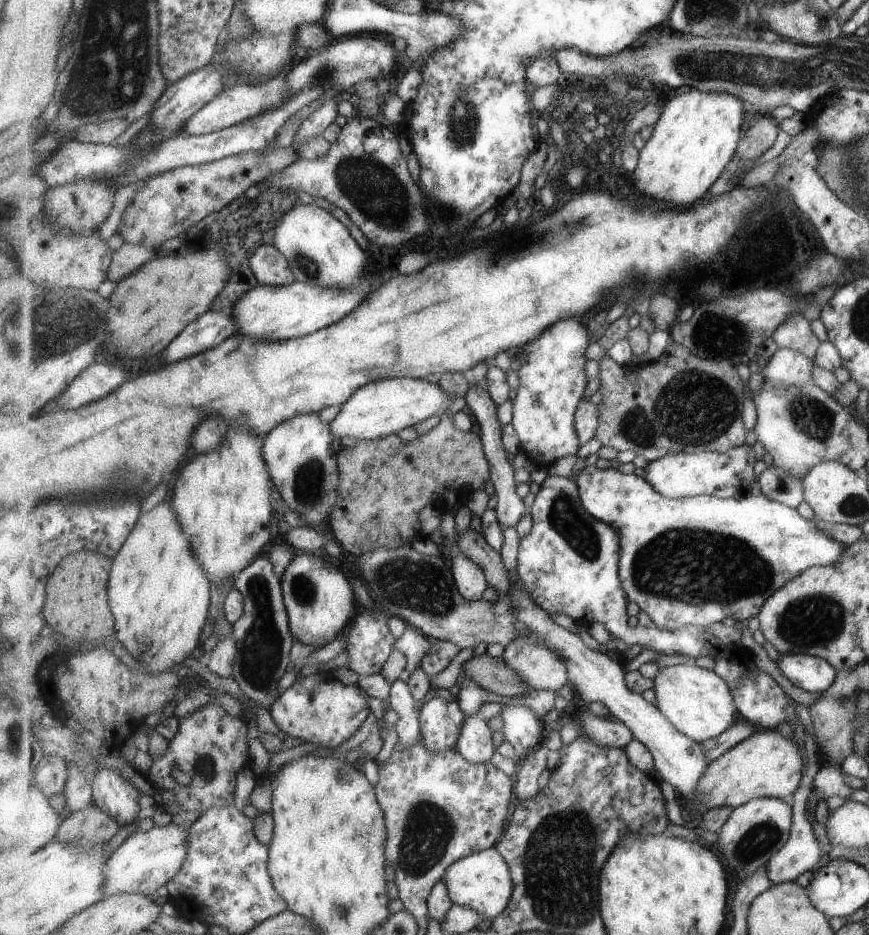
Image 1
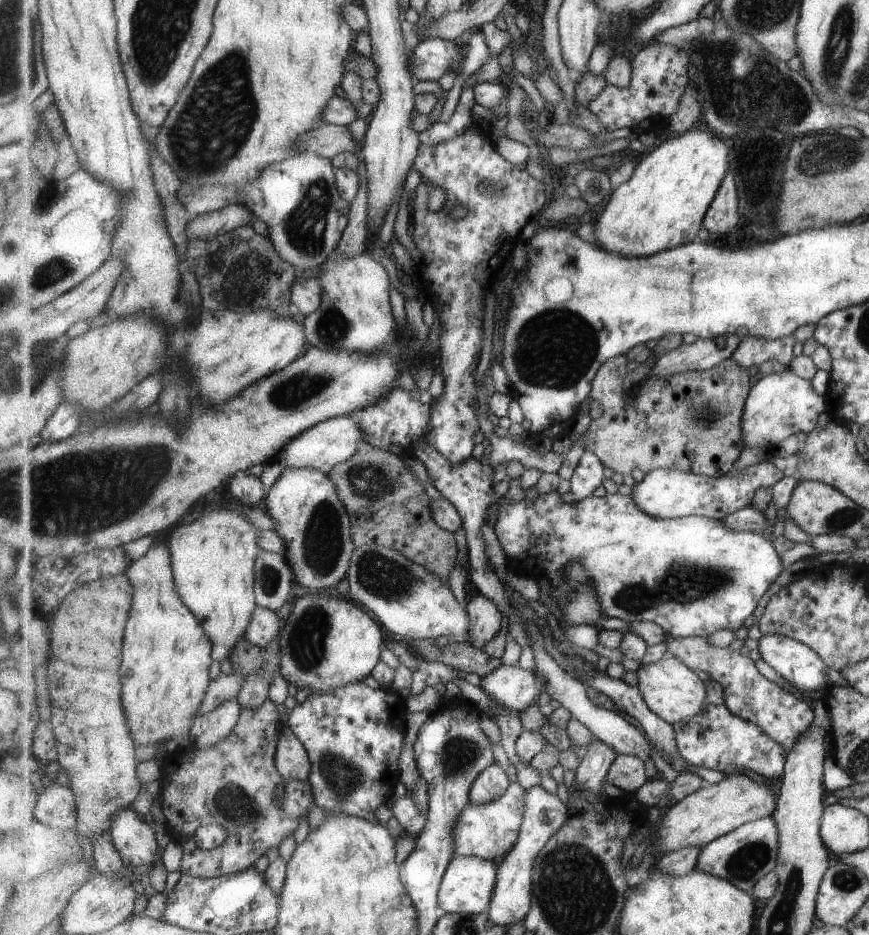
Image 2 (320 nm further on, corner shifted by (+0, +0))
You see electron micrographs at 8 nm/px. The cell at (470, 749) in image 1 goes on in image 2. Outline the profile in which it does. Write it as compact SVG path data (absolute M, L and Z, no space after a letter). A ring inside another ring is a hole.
M495 761L476 778L470 798L475 803L487 804L501 798L510 786L507 772Z

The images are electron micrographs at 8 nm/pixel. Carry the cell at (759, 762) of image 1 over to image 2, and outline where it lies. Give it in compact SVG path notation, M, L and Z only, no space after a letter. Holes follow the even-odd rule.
M726 775L717 784L707 784L687 798L677 801L665 813L666 816L656 832L651 849L653 852L661 851L663 854L685 847L701 849L744 824L763 817L771 817L778 805L778 798L771 790L768 781L761 786L746 775Z

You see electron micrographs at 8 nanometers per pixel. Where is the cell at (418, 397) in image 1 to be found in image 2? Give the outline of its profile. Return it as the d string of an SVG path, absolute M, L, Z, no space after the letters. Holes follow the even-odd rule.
M350 416L335 417L326 421L321 421L319 424L304 430L299 433L298 437L292 438L287 446L278 454L281 464L284 467L295 468L312 468L322 470L326 475L329 475L334 466L342 462L347 462L359 449L360 442L363 441L364 431L360 429L360 424L355 422Z

